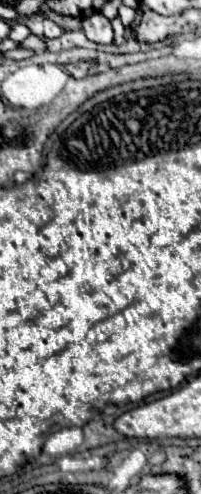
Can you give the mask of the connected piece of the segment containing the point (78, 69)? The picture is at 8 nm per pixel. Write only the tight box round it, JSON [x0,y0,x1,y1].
[67,61,97,79]

